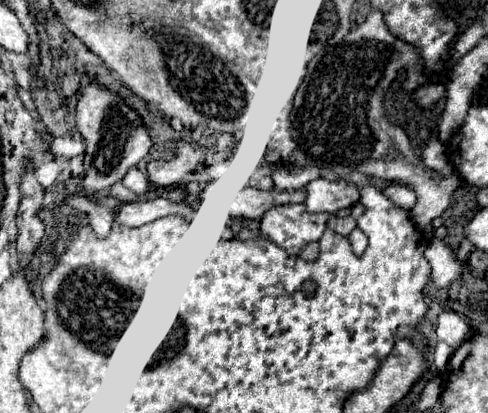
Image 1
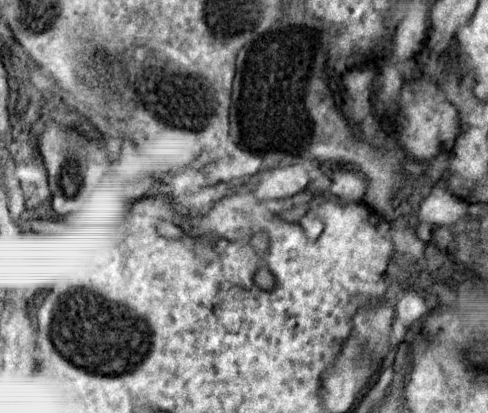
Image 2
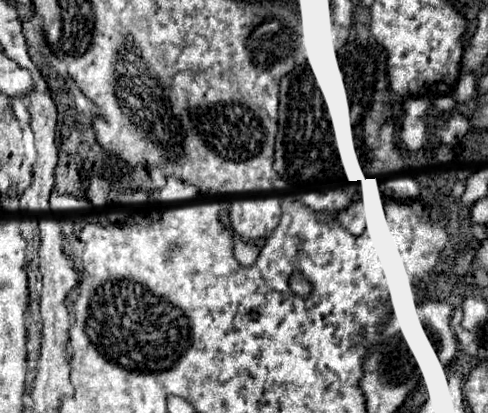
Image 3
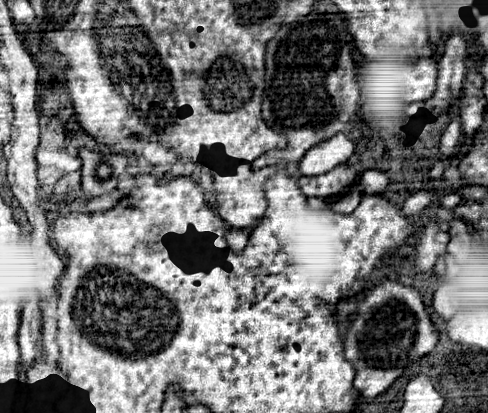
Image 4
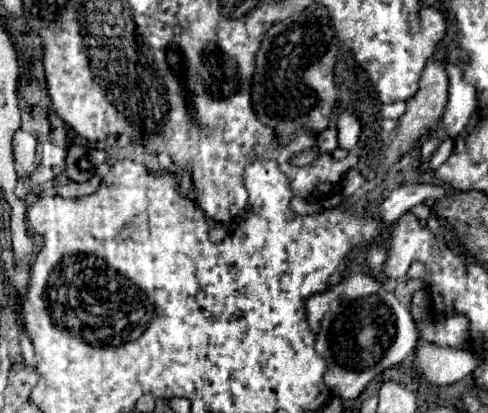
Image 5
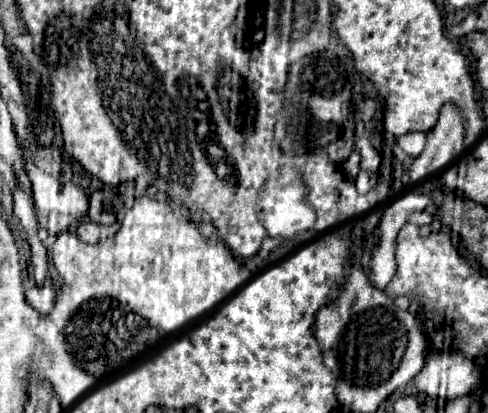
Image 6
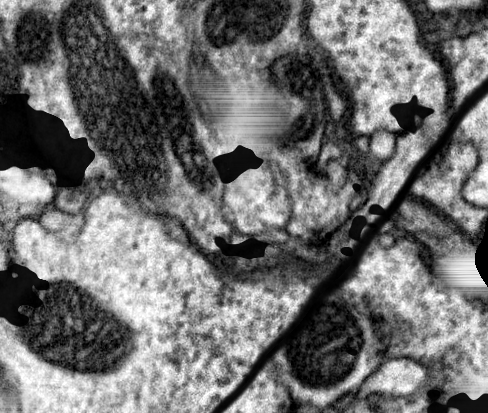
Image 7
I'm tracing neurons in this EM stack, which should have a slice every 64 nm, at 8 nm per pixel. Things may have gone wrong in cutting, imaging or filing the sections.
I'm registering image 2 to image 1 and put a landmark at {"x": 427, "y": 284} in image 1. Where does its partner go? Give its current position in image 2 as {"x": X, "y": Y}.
{"x": 388, "y": 266}

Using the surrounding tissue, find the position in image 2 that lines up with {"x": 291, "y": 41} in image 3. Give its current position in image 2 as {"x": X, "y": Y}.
{"x": 249, "y": 17}

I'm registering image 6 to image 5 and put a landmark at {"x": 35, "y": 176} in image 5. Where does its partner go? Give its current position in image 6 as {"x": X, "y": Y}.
{"x": 57, "y": 218}

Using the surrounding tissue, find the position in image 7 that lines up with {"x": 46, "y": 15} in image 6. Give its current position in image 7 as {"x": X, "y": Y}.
{"x": 20, "y": 6}

